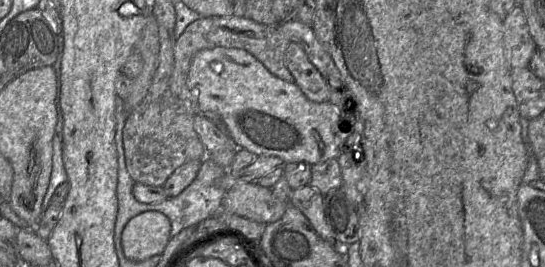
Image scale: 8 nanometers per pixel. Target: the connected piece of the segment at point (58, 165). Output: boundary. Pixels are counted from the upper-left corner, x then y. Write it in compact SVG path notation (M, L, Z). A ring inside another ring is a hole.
M57 88L55 97L55 106L57 111L57 124L53 136L53 155L52 155L52 172L50 177L49 186L47 188L42 209L43 212L50 204L52 195L57 187L68 181L68 176L63 162L63 113L60 105L60 91Z

